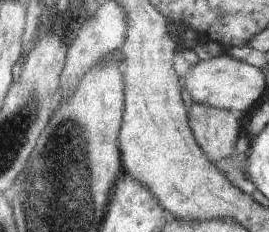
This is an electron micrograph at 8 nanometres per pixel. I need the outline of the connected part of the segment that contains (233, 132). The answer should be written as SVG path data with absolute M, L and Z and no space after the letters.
M195 104L189 110L189 124L204 154L220 161L236 154L237 140L242 136L242 122L229 110Z

